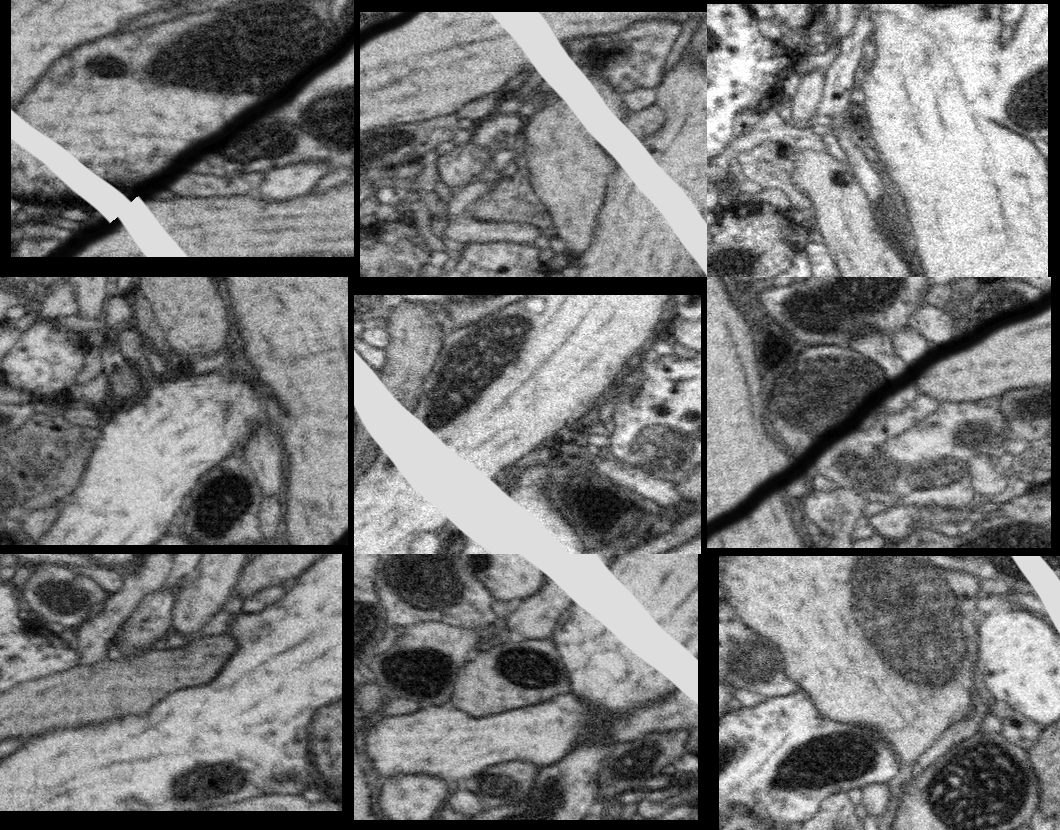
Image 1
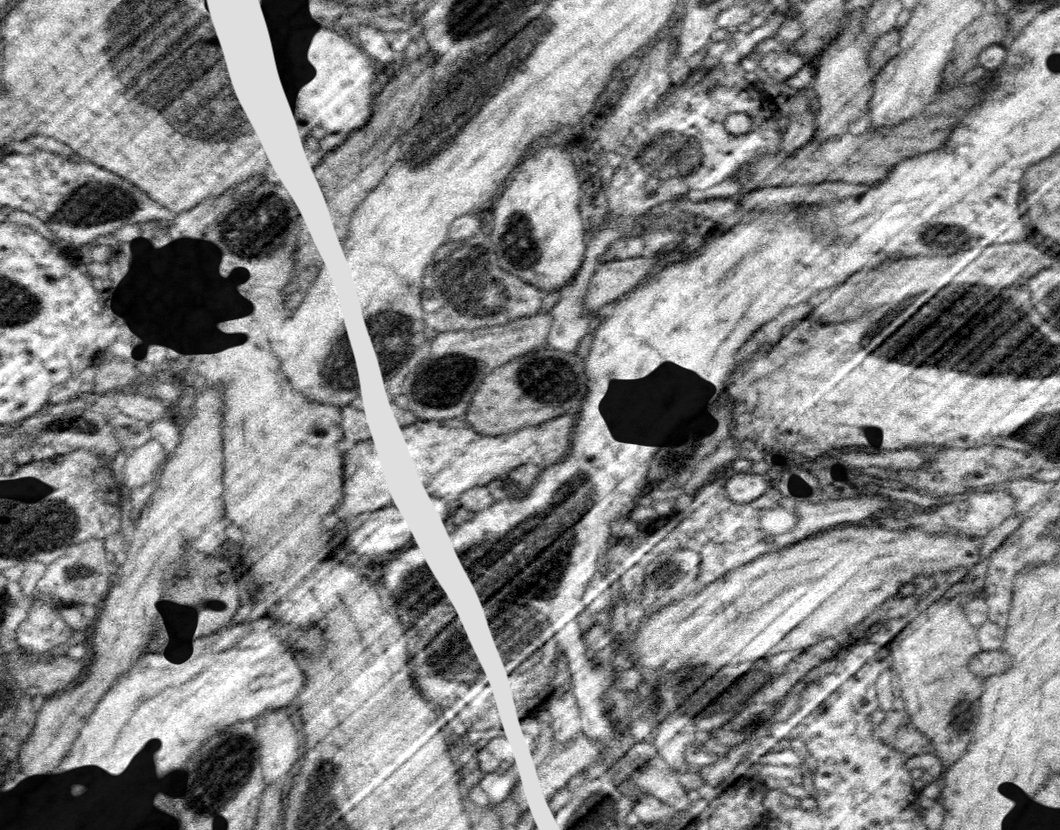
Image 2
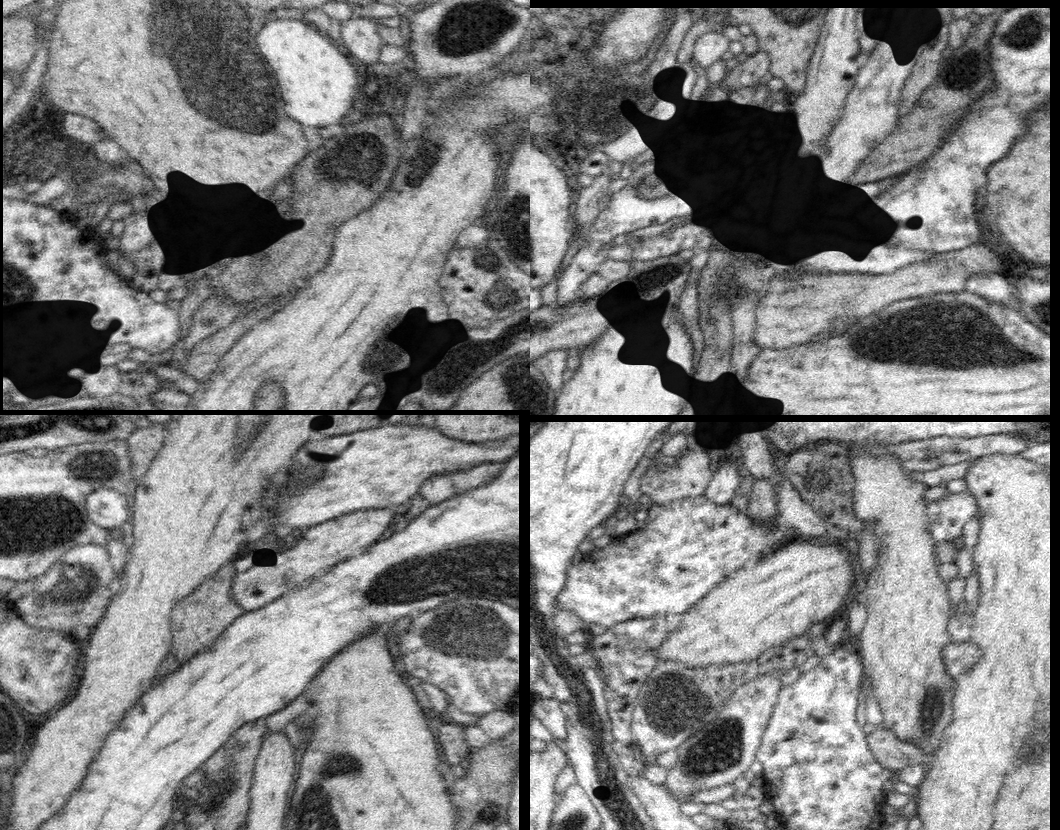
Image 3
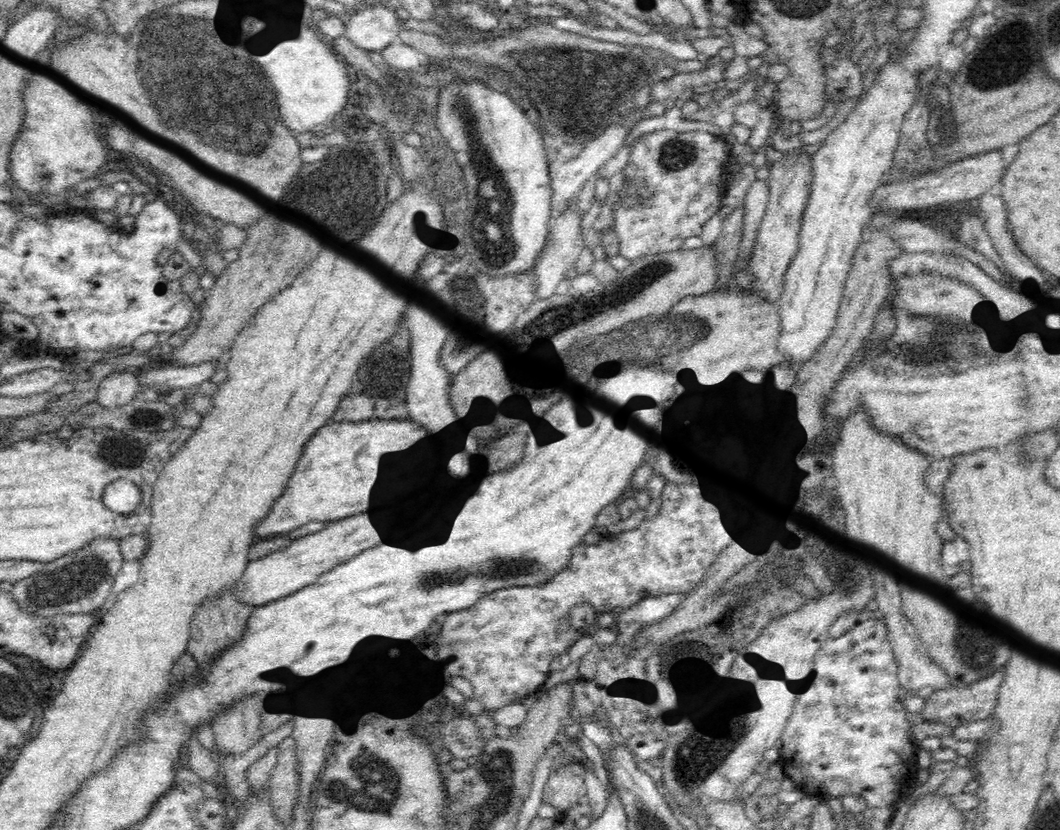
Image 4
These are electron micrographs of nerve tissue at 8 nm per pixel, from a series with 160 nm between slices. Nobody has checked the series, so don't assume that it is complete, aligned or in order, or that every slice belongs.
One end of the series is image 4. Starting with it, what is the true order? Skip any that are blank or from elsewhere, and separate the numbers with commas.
4, 3, 2, 1

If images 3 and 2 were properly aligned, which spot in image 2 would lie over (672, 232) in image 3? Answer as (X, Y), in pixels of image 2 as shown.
(694, 204)

